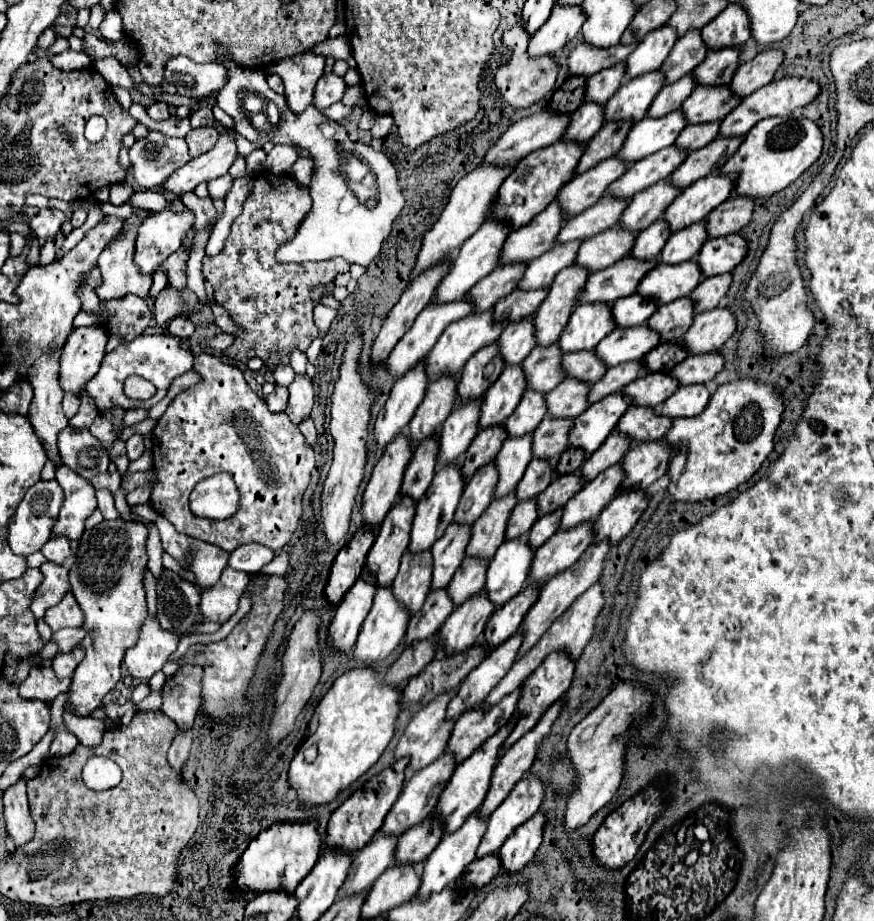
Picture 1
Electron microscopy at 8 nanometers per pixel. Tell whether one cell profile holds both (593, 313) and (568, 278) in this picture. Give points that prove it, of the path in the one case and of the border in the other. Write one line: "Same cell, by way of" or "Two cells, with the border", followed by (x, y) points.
Two cells, with the border (558, 341), (561, 333), (566, 329), (577, 303)

